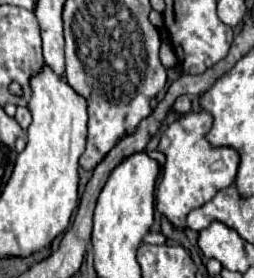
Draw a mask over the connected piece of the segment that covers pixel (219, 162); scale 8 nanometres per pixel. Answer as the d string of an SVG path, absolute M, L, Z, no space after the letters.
M206 111L188 113L170 123L160 135L158 149L166 155L166 163L156 187L156 207L176 227L186 227L186 215L232 185L234 175L238 173L238 151L232 147L210 147L210 143L206 143L210 123L214 123L214 119L210 119Z

